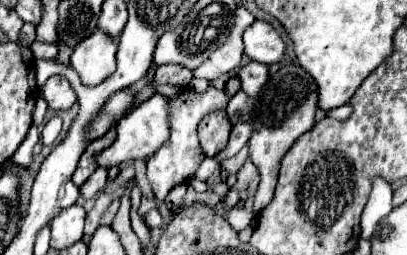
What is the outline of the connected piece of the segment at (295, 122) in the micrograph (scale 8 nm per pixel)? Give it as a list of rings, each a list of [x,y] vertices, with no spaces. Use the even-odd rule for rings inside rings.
[[[298,64],[282,66],[274,76],[270,76],[266,88],[262,88],[252,108],[254,132],[248,140],[250,160],[260,170],[260,186],[254,196],[254,212],[262,212],[262,208],[270,204],[274,196],[276,178],[278,178],[278,164],[282,156],[290,150],[290,146],[298,140],[298,136],[302,136],[304,132],[308,132],[314,126],[316,110],[318,110],[318,84]]]

